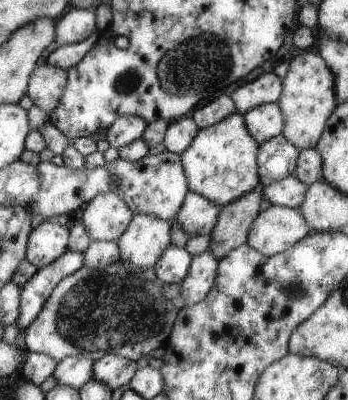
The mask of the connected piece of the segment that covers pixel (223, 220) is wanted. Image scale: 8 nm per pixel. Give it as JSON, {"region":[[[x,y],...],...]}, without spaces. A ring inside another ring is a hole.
{"region":[[[259,183],[248,194],[220,207],[217,223],[211,232],[211,241],[208,247],[208,252],[214,255],[218,262],[231,250],[247,242],[252,222],[265,207],[264,187],[262,183]]]}

